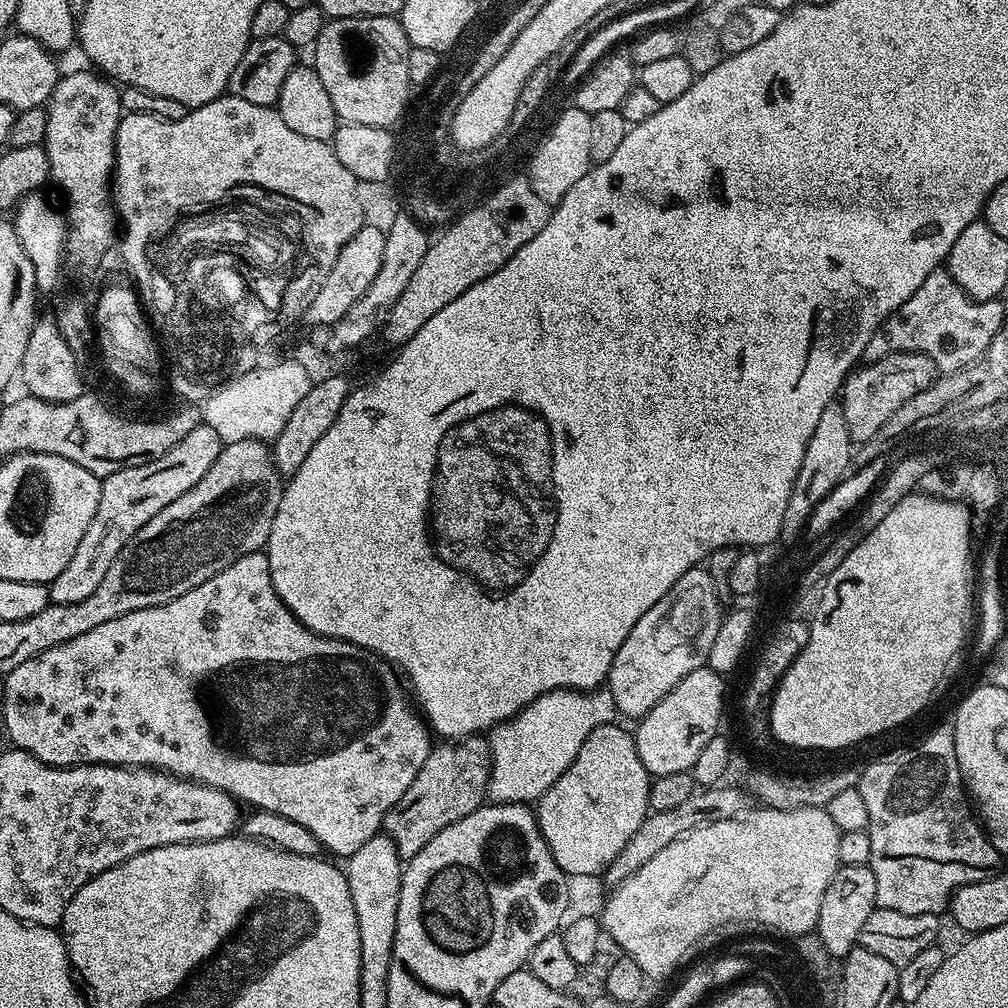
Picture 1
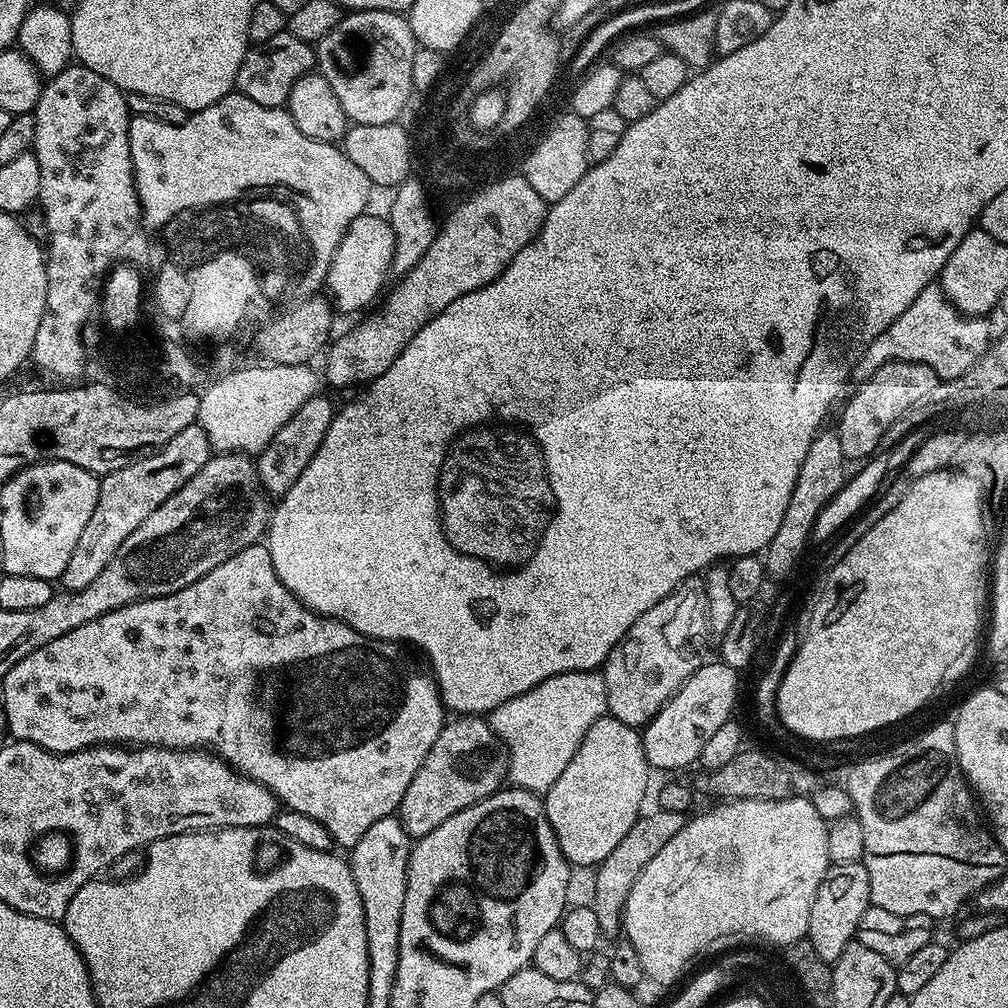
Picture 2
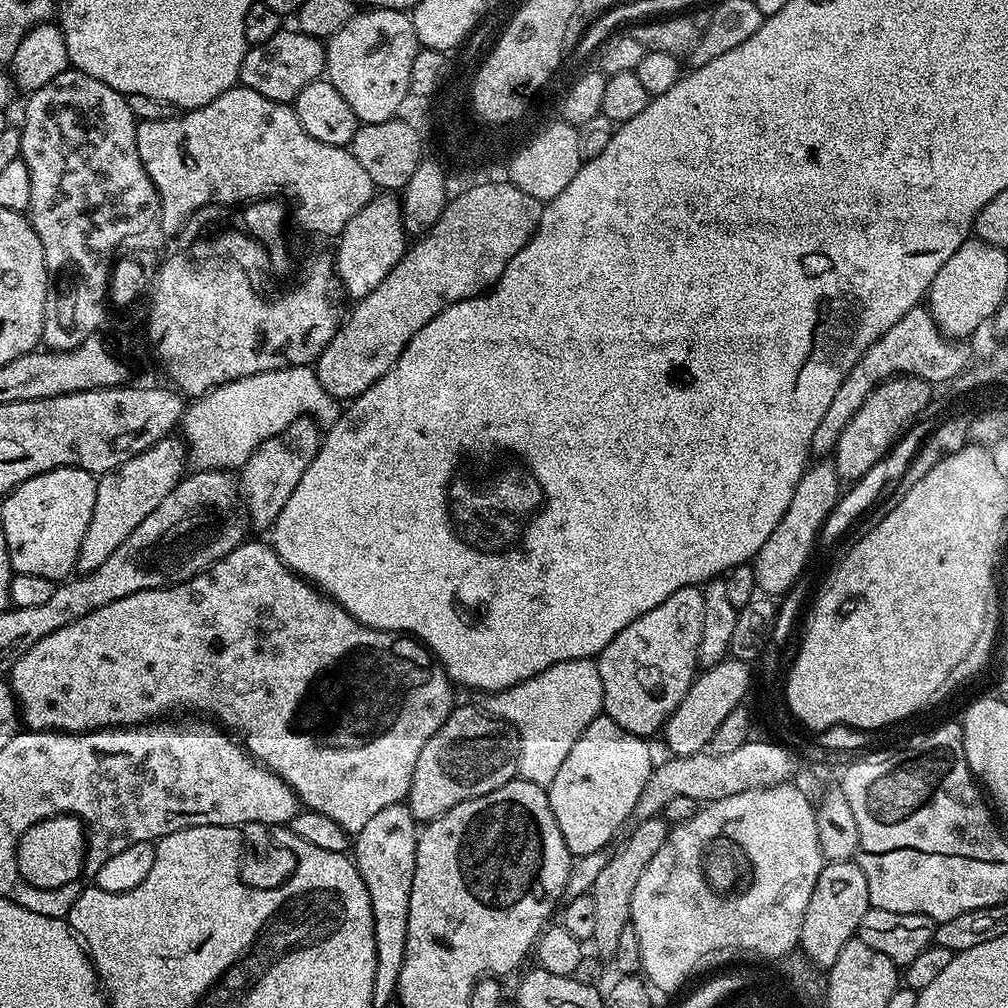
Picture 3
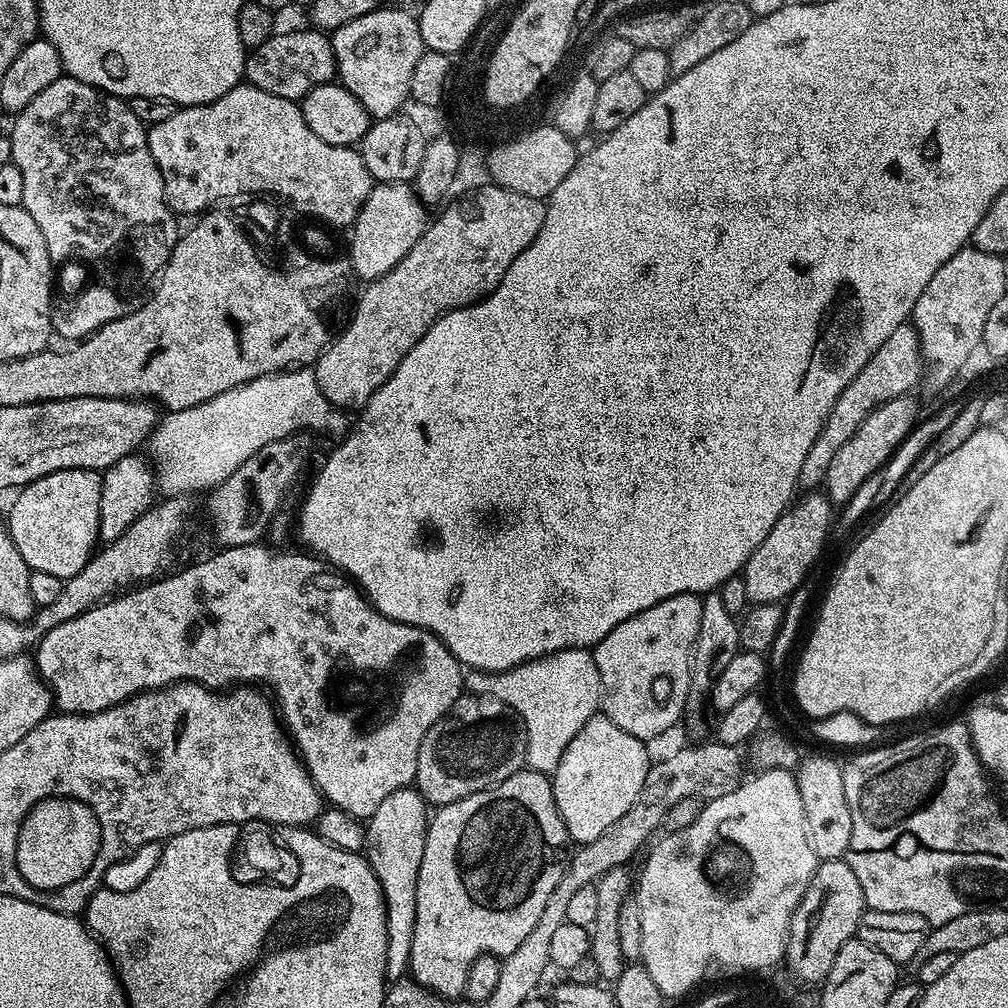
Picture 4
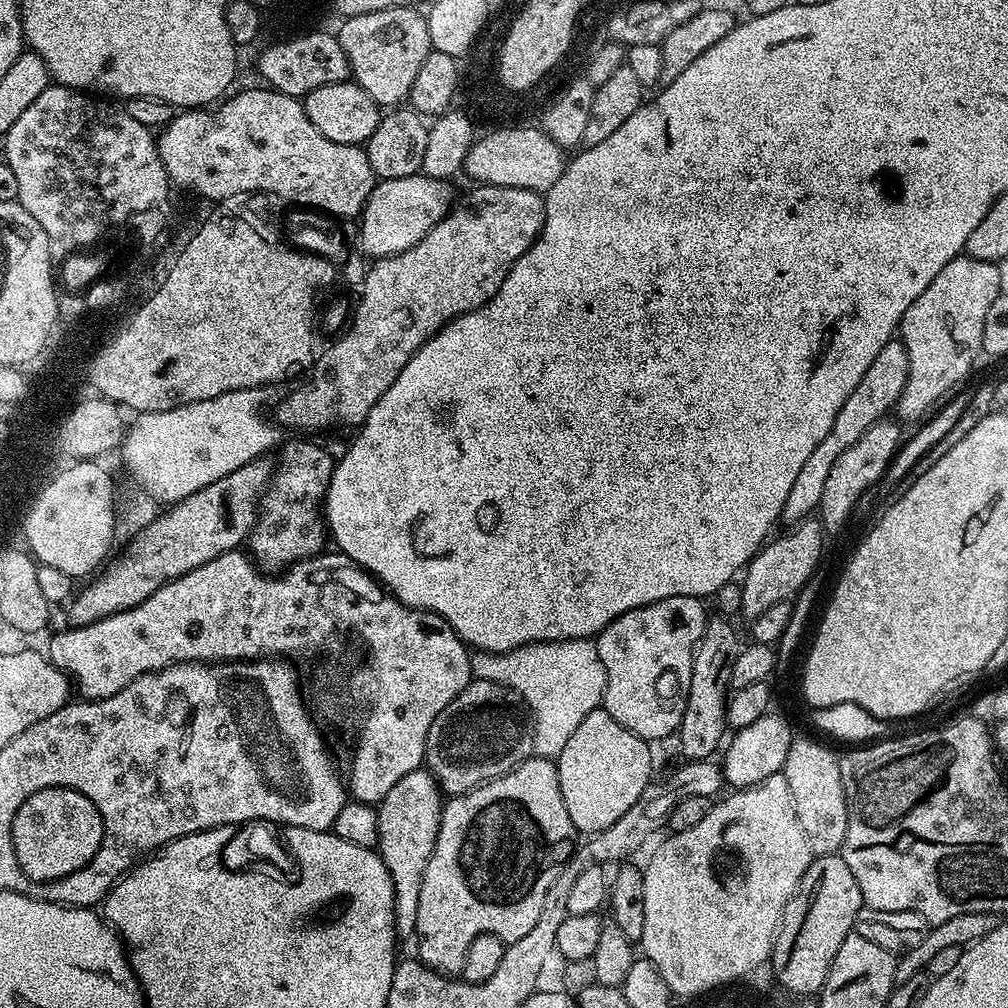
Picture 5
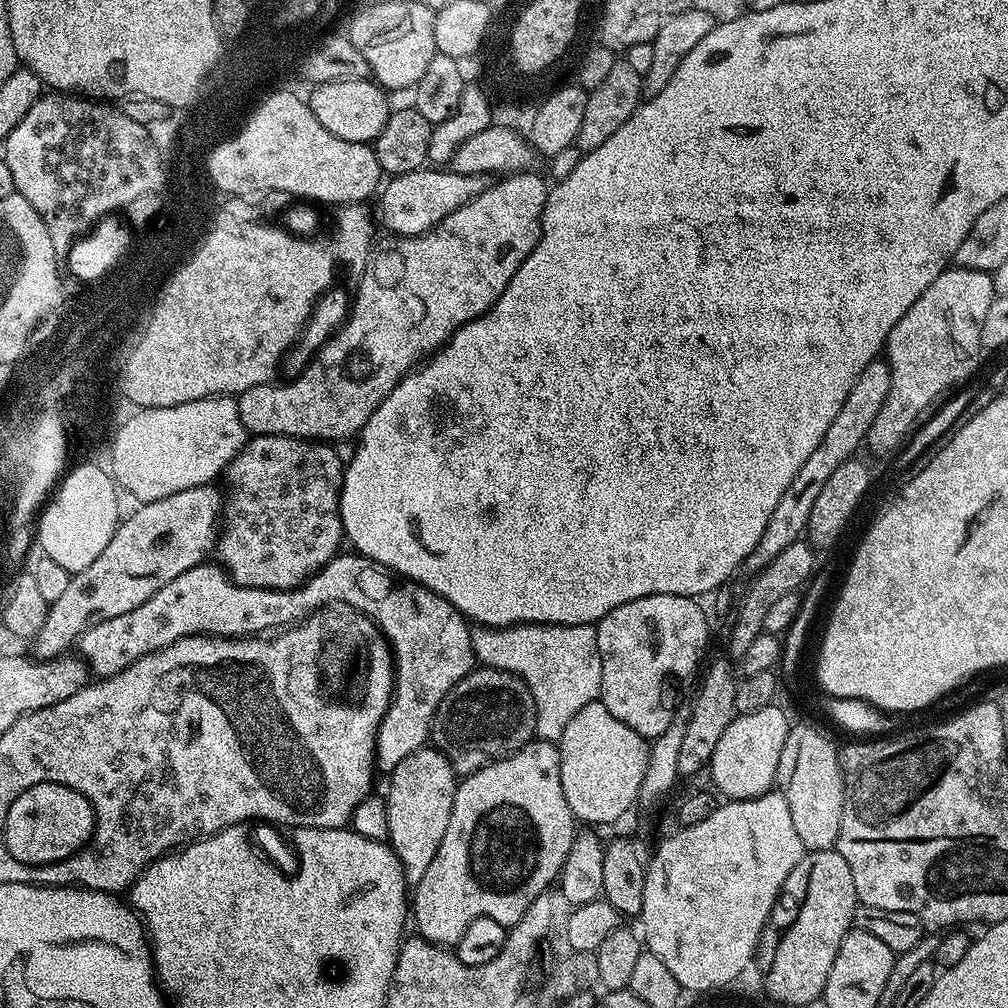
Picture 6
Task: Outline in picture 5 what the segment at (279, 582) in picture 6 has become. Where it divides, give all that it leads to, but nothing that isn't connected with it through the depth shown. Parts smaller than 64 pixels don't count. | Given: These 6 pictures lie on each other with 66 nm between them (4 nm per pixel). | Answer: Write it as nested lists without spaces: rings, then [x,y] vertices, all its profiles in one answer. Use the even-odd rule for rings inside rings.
[[[292,440],[286,444],[279,449],[280,464],[278,460],[272,482],[263,493],[256,526],[250,537],[250,555],[253,561],[269,574],[291,568],[298,560],[319,556],[326,548],[326,521],[322,509],[334,461],[330,454],[326,454],[323,443]]]

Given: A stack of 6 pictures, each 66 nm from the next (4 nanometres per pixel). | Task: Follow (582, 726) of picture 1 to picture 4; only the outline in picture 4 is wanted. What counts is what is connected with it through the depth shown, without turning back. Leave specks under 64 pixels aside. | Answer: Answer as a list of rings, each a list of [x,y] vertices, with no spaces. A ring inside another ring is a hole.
[[[567,648],[558,650],[549,656],[540,656],[536,660],[528,660],[516,668],[505,672],[465,671],[464,687],[469,693],[477,696],[492,696],[496,700],[506,702],[516,711],[516,715],[526,730],[526,764],[535,772],[551,774],[555,772],[562,754],[566,754],[566,746],[590,722],[590,718],[601,711],[600,671],[596,665],[595,655],[587,648]]]

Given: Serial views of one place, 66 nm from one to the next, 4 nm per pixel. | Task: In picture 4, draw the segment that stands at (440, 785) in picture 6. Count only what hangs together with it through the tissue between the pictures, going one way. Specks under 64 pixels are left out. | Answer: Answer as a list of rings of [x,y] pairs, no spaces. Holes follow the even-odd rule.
[[[409,786],[394,790],[394,794],[384,799],[382,806],[378,806],[378,810],[374,810],[374,814],[366,820],[364,847],[386,902],[386,974],[392,982],[405,979],[410,968],[410,946],[414,946],[414,910],[418,898],[418,870],[422,866],[422,850],[426,846],[429,819],[429,805],[415,787]]]

